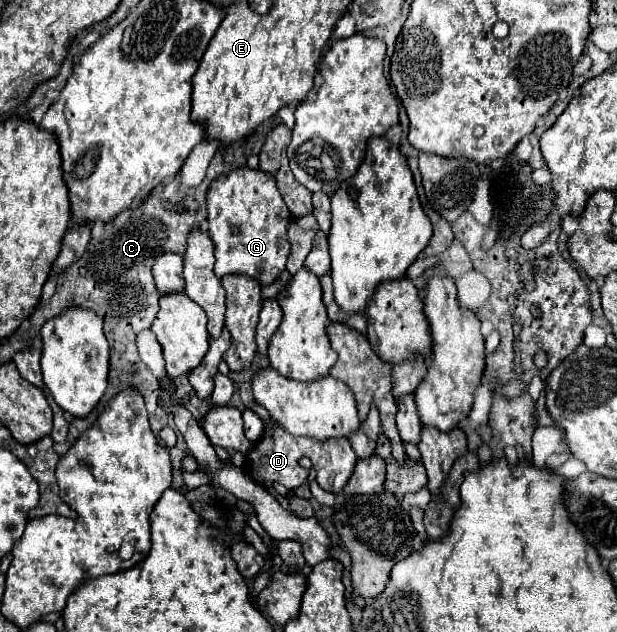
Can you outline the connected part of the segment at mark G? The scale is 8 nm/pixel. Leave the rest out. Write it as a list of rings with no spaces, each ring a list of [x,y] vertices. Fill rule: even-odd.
[[[247,166],[237,168],[229,174],[221,174],[207,192],[207,220],[209,220],[209,236],[215,244],[215,276],[223,278],[229,274],[245,274],[253,280],[257,280],[261,286],[273,284],[279,274],[285,270],[287,252],[291,250],[291,244],[287,244],[287,224],[293,220],[287,204],[283,202],[275,178],[271,174],[265,174],[261,170],[251,170]]]

